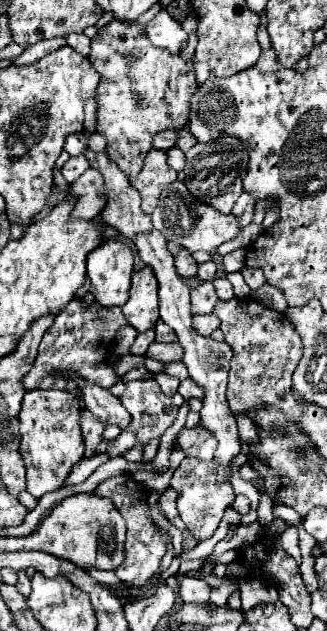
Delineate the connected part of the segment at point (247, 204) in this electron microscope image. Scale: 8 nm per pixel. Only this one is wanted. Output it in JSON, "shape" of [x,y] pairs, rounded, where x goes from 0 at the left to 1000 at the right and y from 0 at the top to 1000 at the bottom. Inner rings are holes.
{"shape":[[[740,306],[709,331],[709,341],[728,344],[734,360],[752,360],[758,353],[771,353],[771,341],[777,341],[777,315],[752,306]]]}

